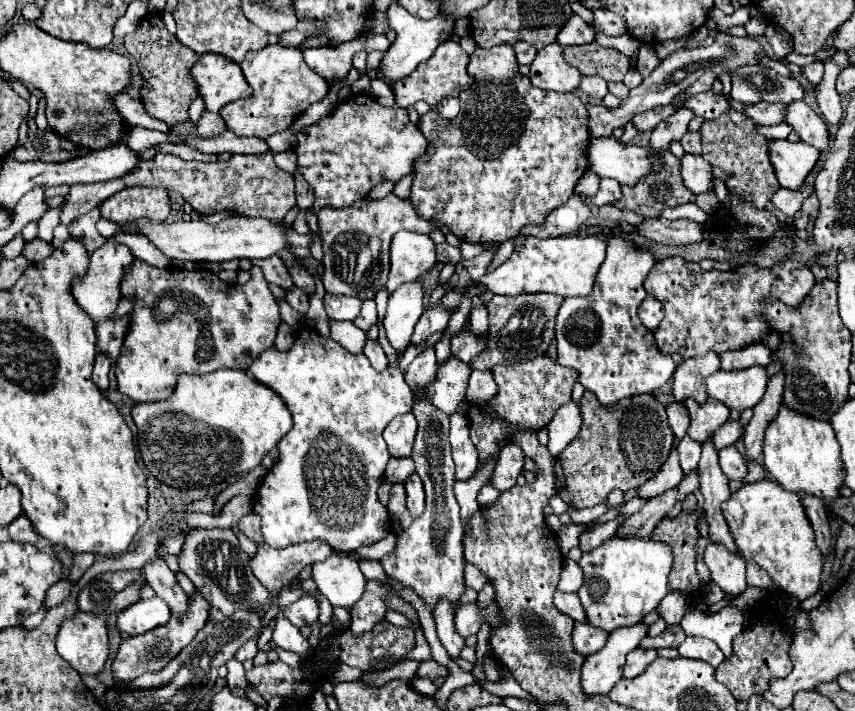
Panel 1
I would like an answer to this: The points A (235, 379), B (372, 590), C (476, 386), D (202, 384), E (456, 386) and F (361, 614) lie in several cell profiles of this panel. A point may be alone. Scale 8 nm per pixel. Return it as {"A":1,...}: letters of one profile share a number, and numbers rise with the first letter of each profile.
{"A":1,"B":2,"C":3,"D":1,"E":4,"F":2}

